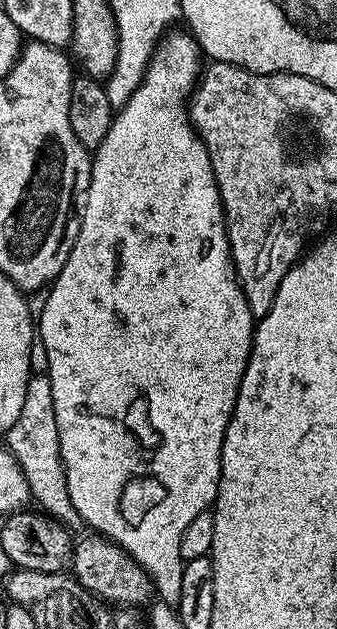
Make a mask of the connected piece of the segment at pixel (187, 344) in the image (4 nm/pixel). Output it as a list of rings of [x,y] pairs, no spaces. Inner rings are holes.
[[[171,30],[162,36],[144,73],[142,84],[115,114],[108,129],[108,137],[104,137],[99,147],[93,148],[90,184],[86,190],[86,201],[82,204],[80,233],[76,233],[76,245],[72,245],[72,253],[68,253],[64,269],[60,269],[46,291],[44,314],[36,320],[36,333],[44,337],[44,353],[48,353],[44,374],[52,381],[52,405],[56,405],[56,433],[60,441],[64,477],[68,481],[68,497],[72,497],[72,505],[76,507],[76,513],[80,513],[87,528],[124,548],[150,574],[157,598],[171,605],[177,605],[180,601],[184,566],[180,537],[184,537],[184,529],[188,529],[192,520],[213,508],[214,499],[218,496],[224,437],[228,421],[234,415],[236,397],[244,369],[248,365],[256,326],[256,316],[248,309],[248,301],[234,268],[230,238],[226,235],[226,214],[222,212],[222,198],[216,185],[210,154],[190,122],[188,104],[204,70],[204,56],[189,30],[178,30]]]

